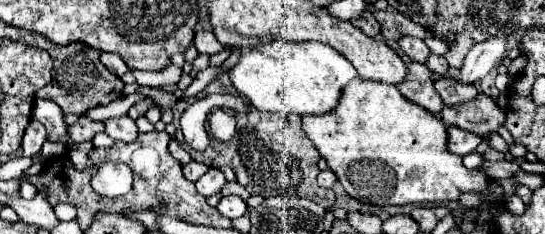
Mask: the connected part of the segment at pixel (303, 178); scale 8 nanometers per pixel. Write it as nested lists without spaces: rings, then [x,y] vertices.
[[[214,79],[204,91],[200,91],[198,95],[186,99],[186,101],[178,101],[172,107],[174,113],[174,125],[176,125],[176,141],[180,143],[180,147],[184,151],[190,153],[192,161],[204,163],[208,167],[222,167],[228,165],[232,167],[232,171],[236,173],[236,181],[250,193],[250,195],[260,195],[260,197],[276,197],[276,195],[292,195],[292,197],[306,197],[312,199],[314,203],[322,205],[324,209],[332,209],[334,207],[334,191],[332,189],[320,189],[316,183],[316,177],[320,173],[318,169],[318,161],[320,155],[316,151],[316,147],[312,143],[308,143],[308,139],[304,137],[304,131],[300,127],[300,117],[284,117],[280,113],[260,113],[256,109],[250,109],[246,115],[242,113],[234,113],[238,127],[236,127],[236,135],[228,141],[228,143],[214,143],[208,145],[204,151],[194,151],[192,147],[188,147],[188,143],[182,137],[180,131],[180,115],[198,99],[218,93],[218,91],[228,91],[228,93],[236,93],[230,89],[228,83],[224,83],[222,79]]]

